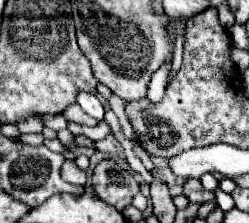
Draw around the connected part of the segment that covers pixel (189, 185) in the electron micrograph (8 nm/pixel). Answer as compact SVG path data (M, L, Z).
M187 180L185 186L183 186L183 194L187 196L189 202L197 202L197 204L215 200L215 194L213 194L213 192L207 192L207 190L201 186L199 180Z

